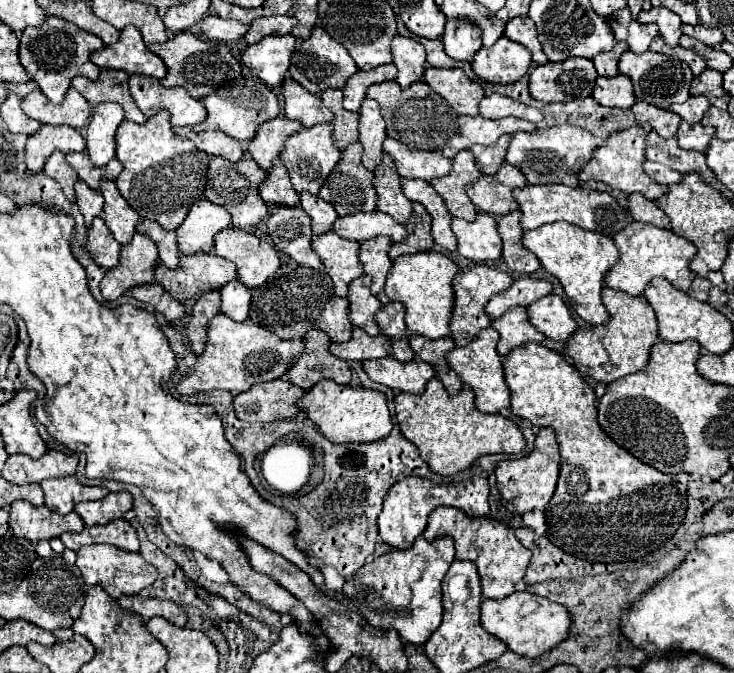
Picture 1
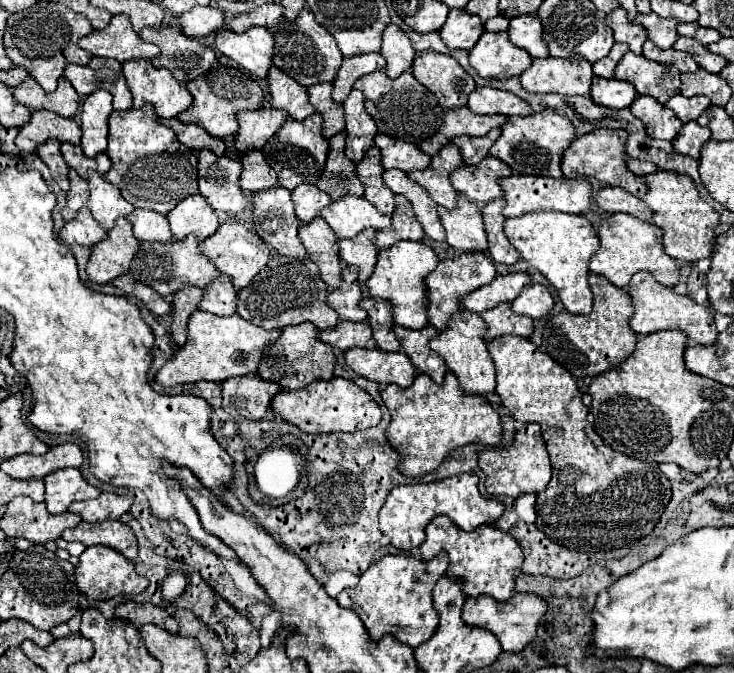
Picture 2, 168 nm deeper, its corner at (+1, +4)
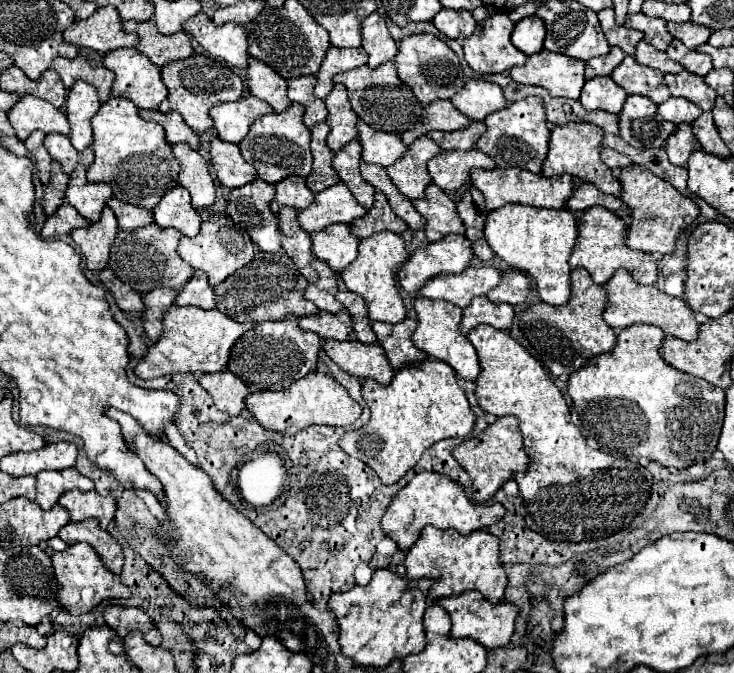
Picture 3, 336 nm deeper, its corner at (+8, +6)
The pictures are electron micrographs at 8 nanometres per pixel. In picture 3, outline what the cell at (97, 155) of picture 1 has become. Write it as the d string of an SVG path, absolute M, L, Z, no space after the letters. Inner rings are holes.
M76 82L68 90L68 100L64 104L66 118L70 122L70 140L78 150L84 150L92 144L90 120L100 108L96 88L86 82Z

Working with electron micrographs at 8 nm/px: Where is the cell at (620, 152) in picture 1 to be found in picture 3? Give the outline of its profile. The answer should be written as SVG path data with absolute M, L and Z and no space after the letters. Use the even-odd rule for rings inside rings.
M570 122L564 126L552 126L550 128L550 142L548 142L548 154L544 160L544 168L550 170L542 170L544 176L560 176L560 174L570 174L576 176L584 182L594 184L600 192L604 194L612 194L618 196L620 194L620 182L618 178L612 174L610 168L604 166L604 162L600 160L600 130L592 128L592 124L580 124L580 122Z

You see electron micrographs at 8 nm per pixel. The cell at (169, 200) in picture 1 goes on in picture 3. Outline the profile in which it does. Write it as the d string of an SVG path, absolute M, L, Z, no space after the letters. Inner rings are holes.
M110 96L92 118L94 162L86 170L88 182L108 182L118 200L152 210L164 192L178 186L180 166L164 140L158 122L140 118L138 108L128 98Z

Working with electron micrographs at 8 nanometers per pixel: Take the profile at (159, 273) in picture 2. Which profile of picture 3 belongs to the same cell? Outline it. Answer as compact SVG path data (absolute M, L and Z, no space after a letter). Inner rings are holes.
M148 224L134 232L120 230L116 240L110 246L108 268L116 274L118 280L132 286L140 294L162 288L162 286L180 290L194 272L194 268L190 264L184 264L184 260L180 260L180 256L176 252L180 238L182 238L182 234L176 228L160 228L156 224Z

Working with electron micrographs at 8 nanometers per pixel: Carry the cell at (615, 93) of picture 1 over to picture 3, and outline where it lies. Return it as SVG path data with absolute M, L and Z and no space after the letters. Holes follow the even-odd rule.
M592 78L584 84L580 102L586 110L604 110L618 114L626 100L626 90L620 88L612 78Z

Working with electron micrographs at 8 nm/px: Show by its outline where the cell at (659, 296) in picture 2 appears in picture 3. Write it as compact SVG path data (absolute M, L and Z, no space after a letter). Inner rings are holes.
M616 270L614 276L604 284L606 292L608 292L608 300L606 300L606 308L604 308L604 322L612 328L612 330L622 330L634 322L644 322L644 324L654 324L658 328L664 330L666 336L674 336L680 340L696 340L698 336L698 322L694 320L692 310L686 306L684 300L672 298L664 292L660 292L656 286L642 286L636 284L632 280L632 276L628 276L628 272L624 270Z

